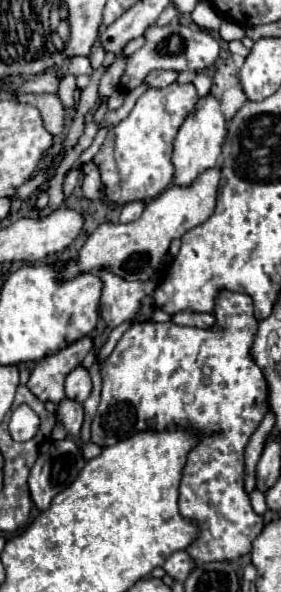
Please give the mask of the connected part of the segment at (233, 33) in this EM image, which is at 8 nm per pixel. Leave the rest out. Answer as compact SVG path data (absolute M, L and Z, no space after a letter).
M224 20L222 22L222 26L220 26L220 36L222 36L222 40L242 40L244 38L244 28L242 26L238 26L236 22L232 22L232 20Z

